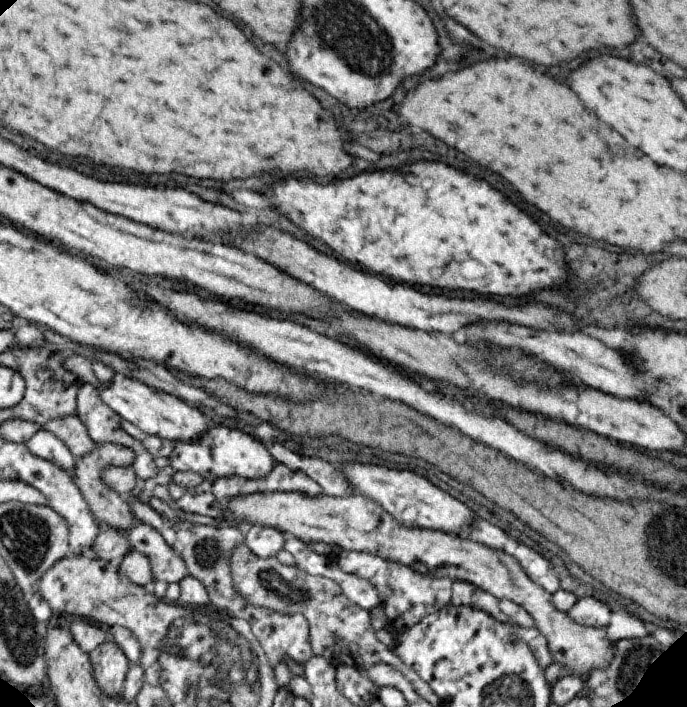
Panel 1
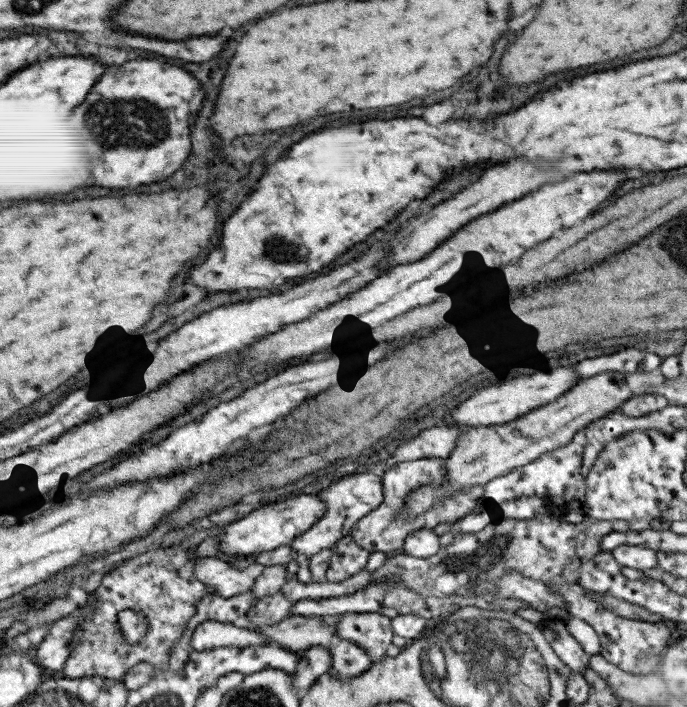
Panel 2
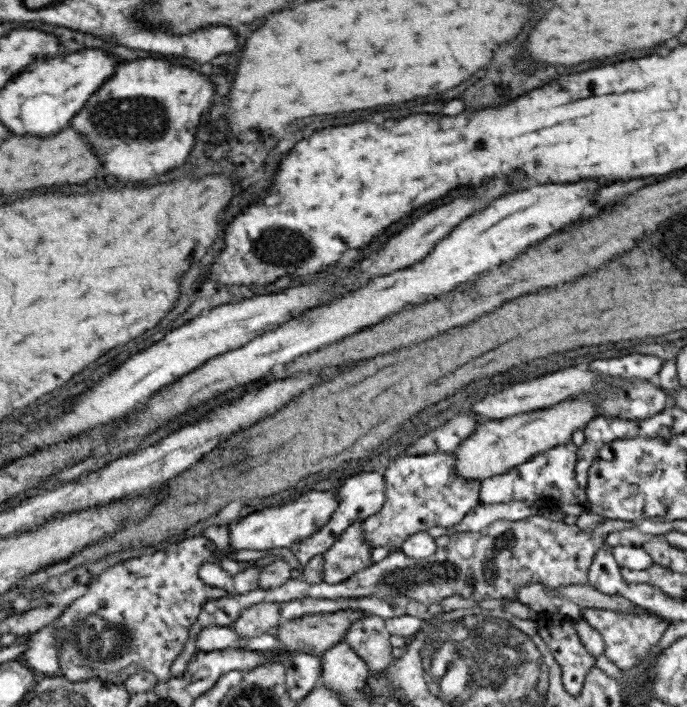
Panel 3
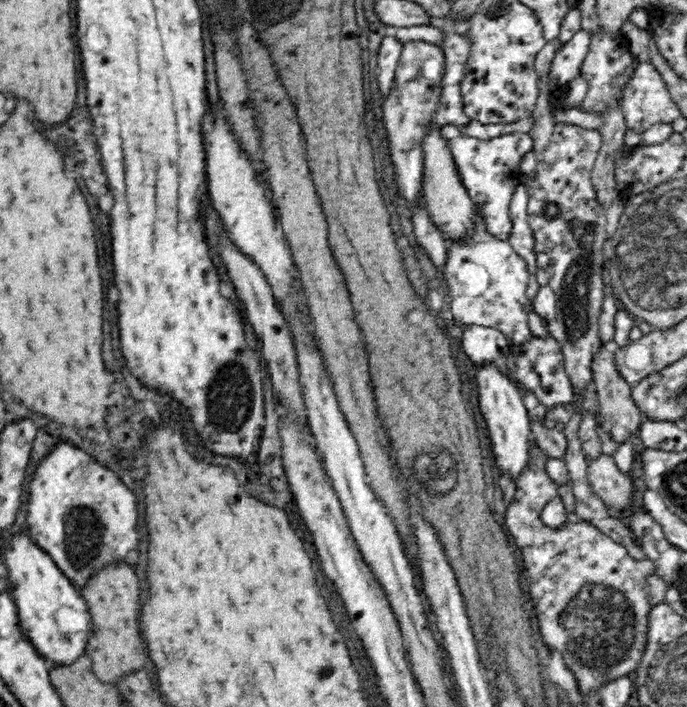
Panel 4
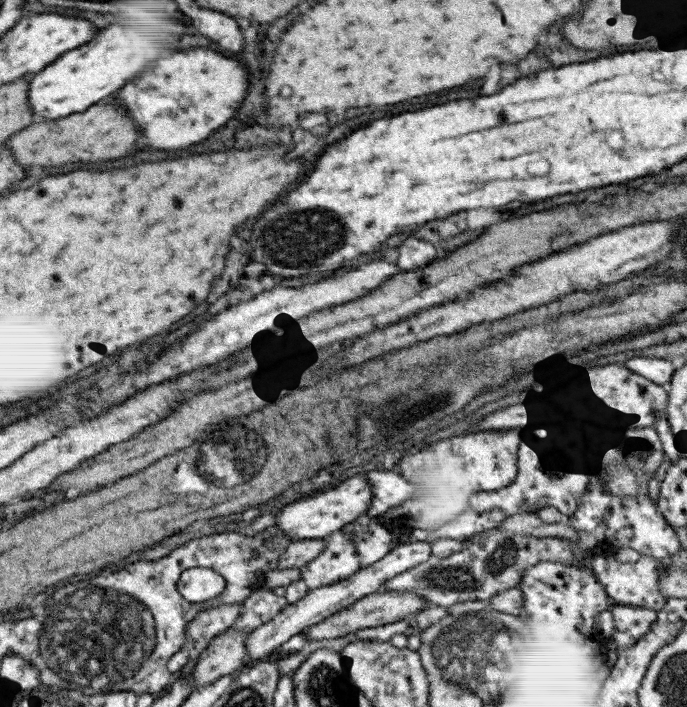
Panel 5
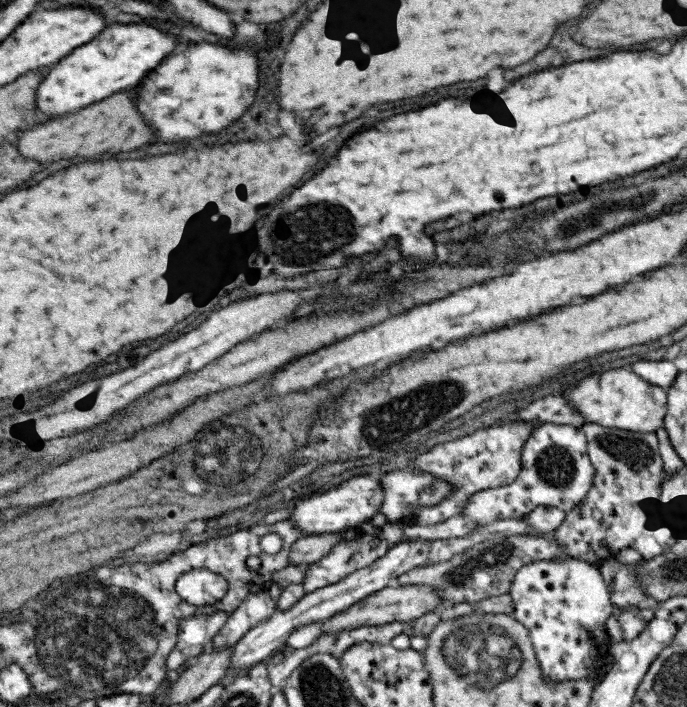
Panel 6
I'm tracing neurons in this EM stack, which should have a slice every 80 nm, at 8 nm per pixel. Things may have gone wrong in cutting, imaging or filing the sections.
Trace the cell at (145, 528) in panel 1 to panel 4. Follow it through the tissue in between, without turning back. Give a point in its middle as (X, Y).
(657, 351)

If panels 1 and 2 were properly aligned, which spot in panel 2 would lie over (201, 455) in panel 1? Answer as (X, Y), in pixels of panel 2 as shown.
(320, 527)

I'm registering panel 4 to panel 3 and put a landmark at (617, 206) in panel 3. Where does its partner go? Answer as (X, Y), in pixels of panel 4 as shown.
(227, 66)

